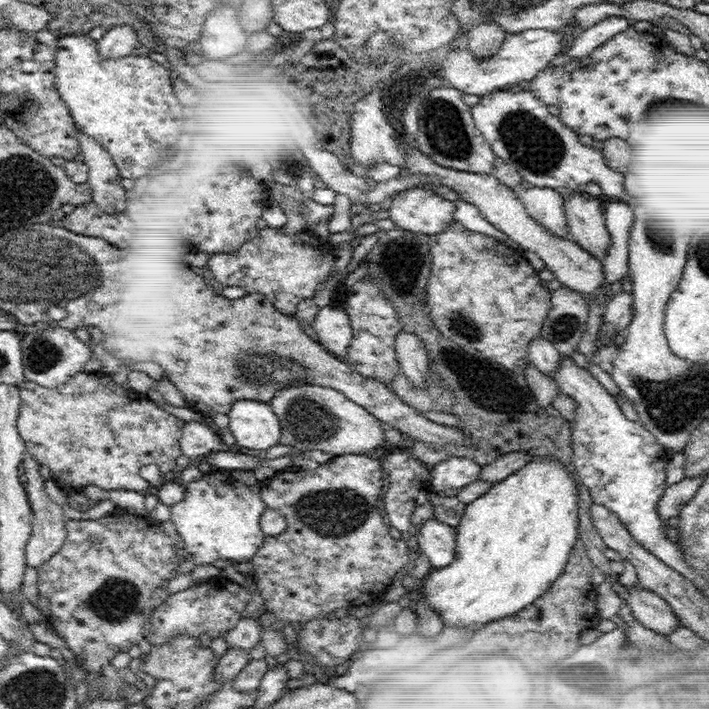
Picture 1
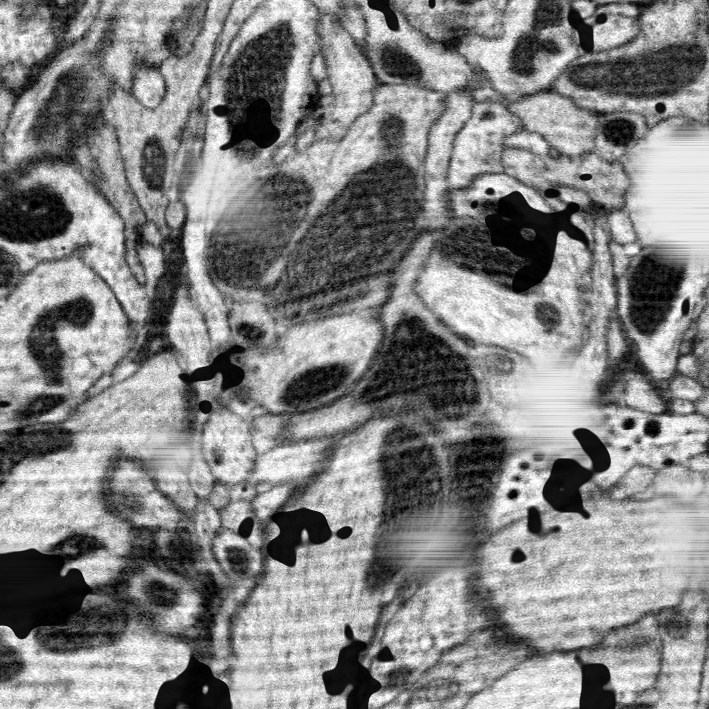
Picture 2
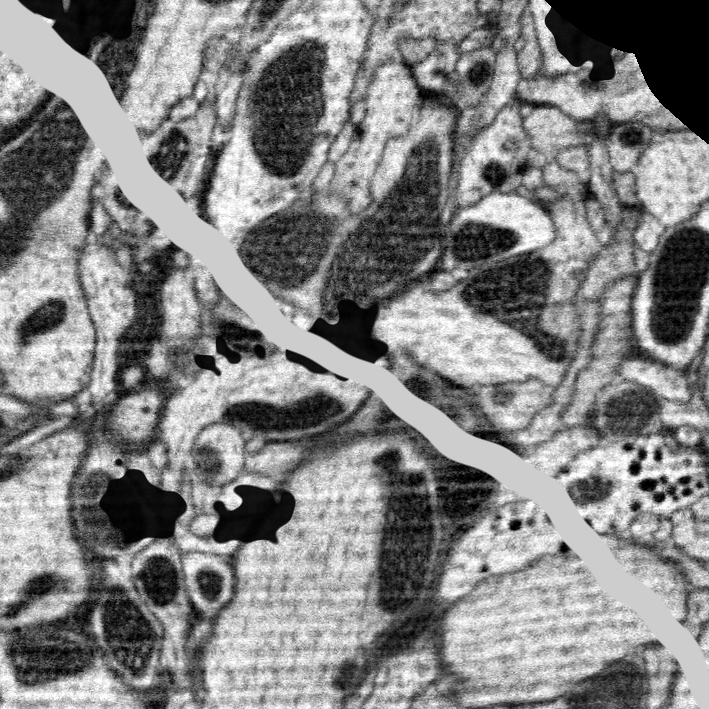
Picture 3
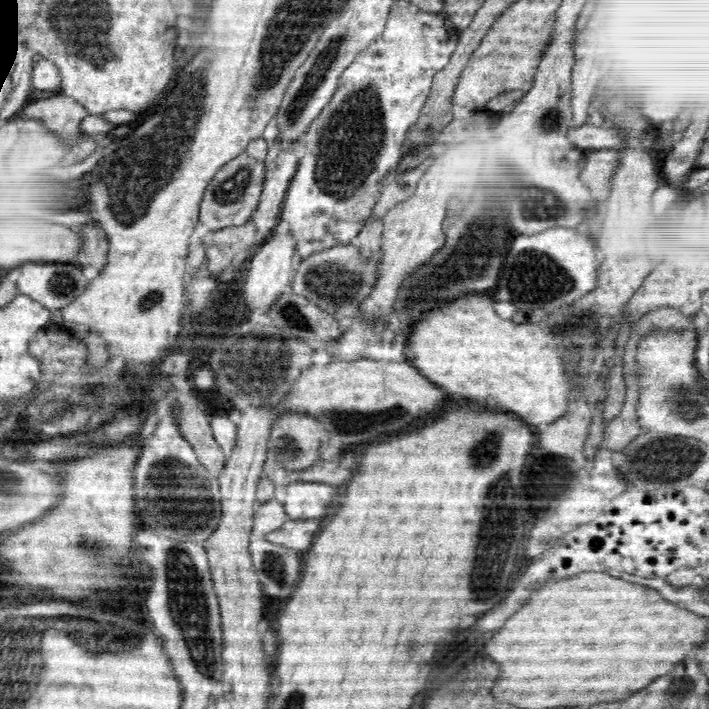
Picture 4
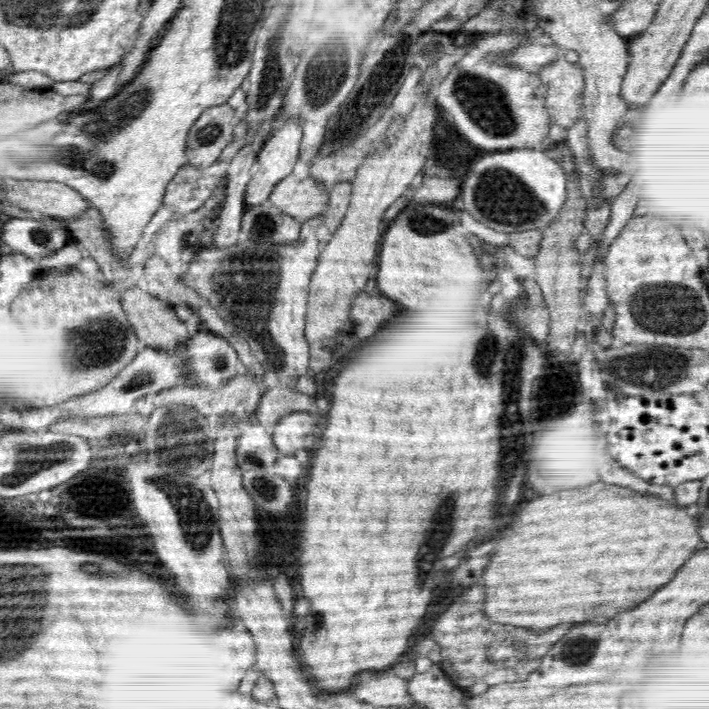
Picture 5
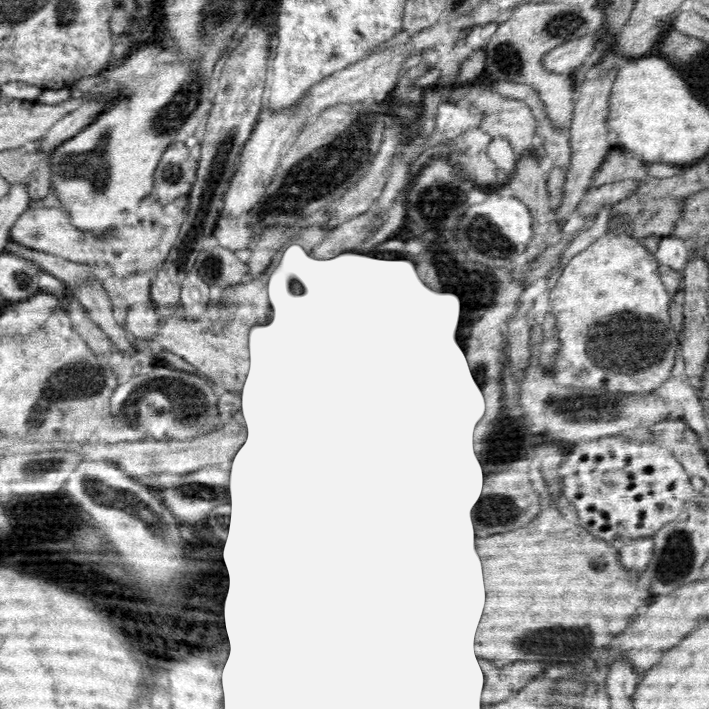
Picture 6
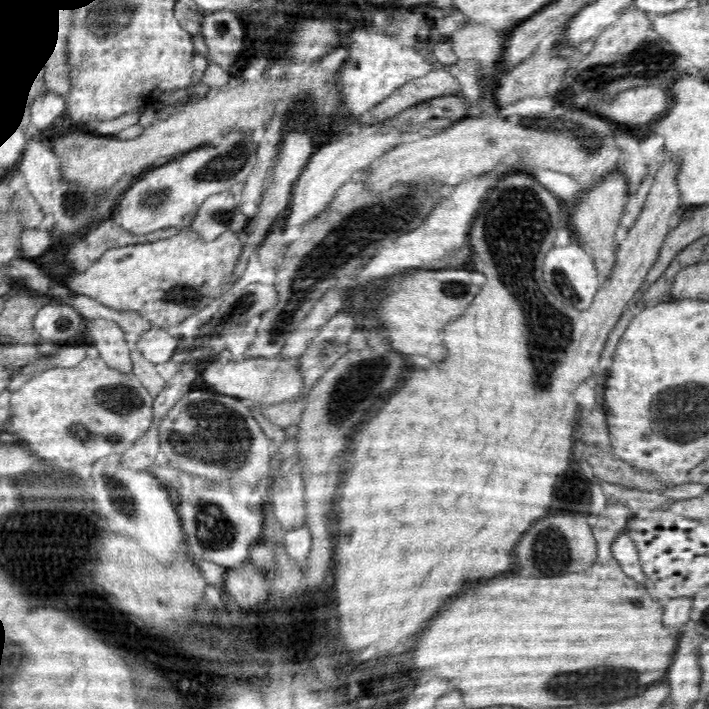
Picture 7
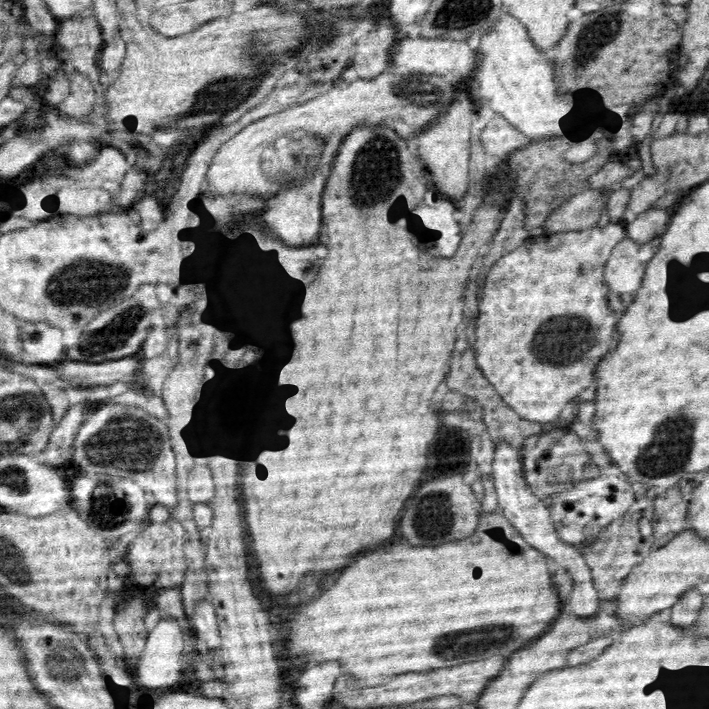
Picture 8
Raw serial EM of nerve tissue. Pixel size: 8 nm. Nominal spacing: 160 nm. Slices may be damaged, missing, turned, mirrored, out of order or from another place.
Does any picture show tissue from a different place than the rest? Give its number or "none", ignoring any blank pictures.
1

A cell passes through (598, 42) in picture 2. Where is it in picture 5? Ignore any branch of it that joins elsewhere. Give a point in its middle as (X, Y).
(629, 21)

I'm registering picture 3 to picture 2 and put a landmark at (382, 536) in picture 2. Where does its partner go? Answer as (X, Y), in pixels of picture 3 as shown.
(367, 576)

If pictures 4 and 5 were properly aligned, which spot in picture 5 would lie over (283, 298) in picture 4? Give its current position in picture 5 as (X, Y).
(271, 217)

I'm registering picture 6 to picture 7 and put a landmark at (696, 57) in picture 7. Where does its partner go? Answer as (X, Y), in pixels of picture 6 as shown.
(595, 11)

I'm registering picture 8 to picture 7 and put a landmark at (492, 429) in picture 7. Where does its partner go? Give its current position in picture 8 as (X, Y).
(368, 402)

